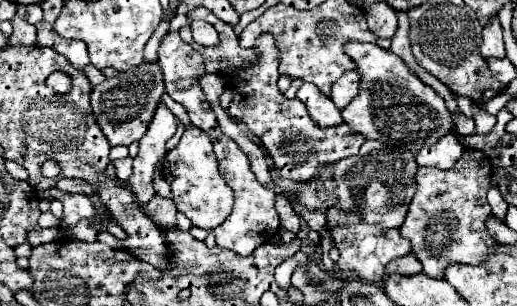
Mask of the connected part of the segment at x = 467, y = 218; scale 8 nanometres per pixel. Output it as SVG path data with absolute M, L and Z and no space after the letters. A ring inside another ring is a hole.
M466 149L462 157L458 159L454 169L442 171L436 167L418 167L416 173L416 193L410 201L406 221L400 227L400 233L412 241L412 251L418 257L418 261L424 267L426 275L432 275L432 279L444 279L444 271L452 263L470 263L470 265L480 265L488 261L490 253L496 251L500 245L486 229L486 223L492 215L492 209L487 203L486 194L488 182L492 179L492 163L488 161L490 157L484 155L482 151L476 149Z

